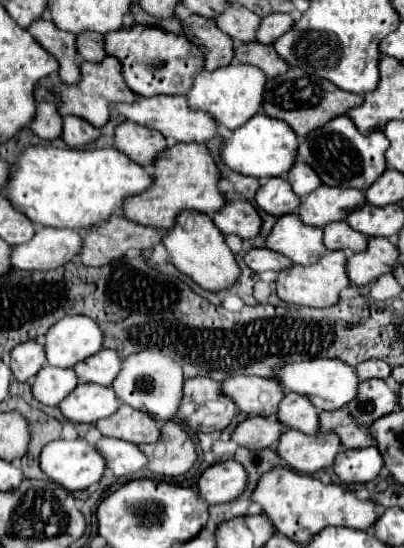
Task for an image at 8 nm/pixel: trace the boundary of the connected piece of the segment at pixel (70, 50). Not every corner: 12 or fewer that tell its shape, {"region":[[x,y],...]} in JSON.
{"region":[[44,18],[28,32],[60,62],[58,76],[78,84],[76,36]]}

